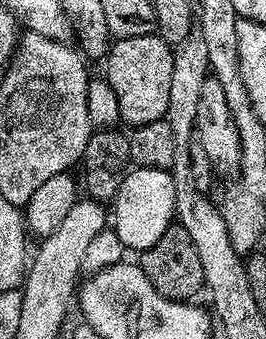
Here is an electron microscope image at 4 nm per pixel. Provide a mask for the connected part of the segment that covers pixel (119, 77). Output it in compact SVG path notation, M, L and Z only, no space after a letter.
M156 33L119 38L109 48L106 58L106 80L117 96L120 121L128 127L161 120L170 103L170 78L174 76L173 46L167 45Z

